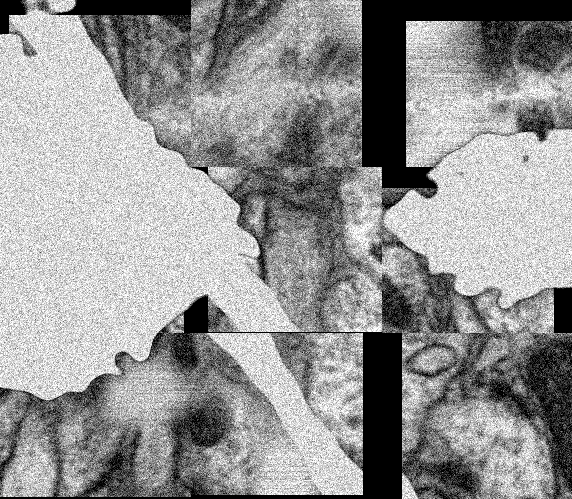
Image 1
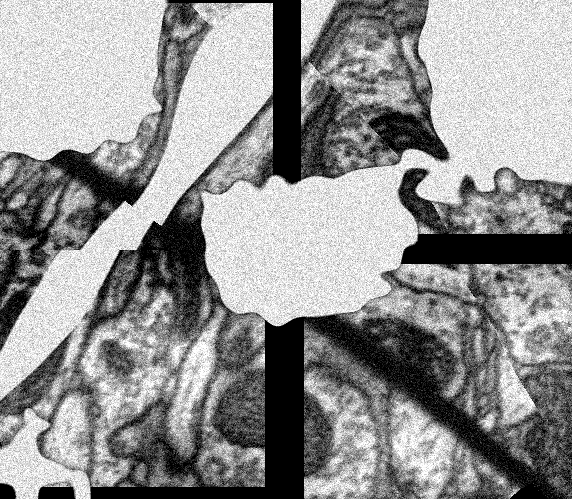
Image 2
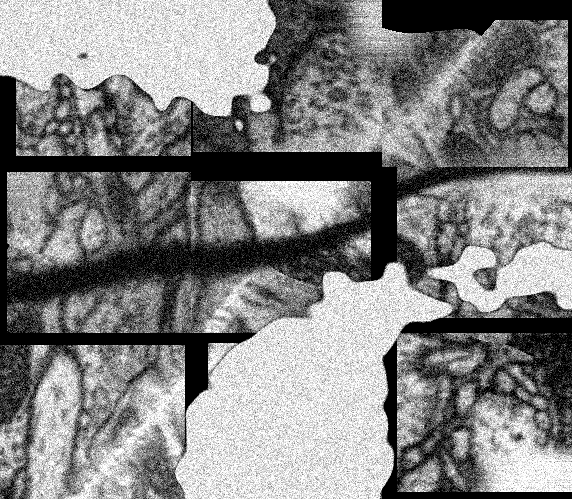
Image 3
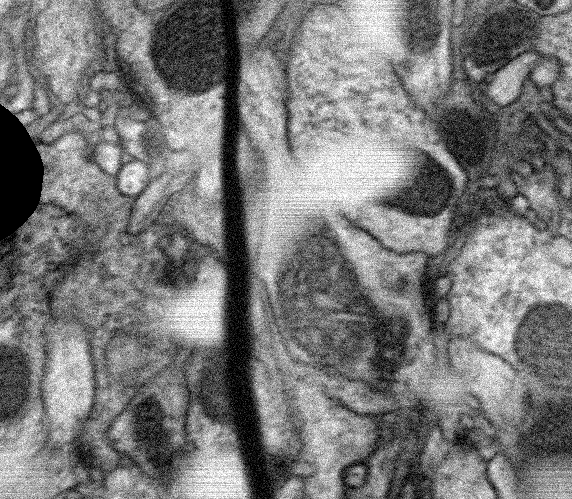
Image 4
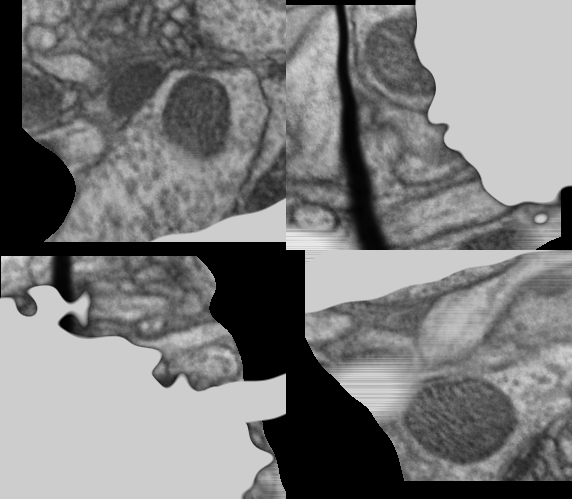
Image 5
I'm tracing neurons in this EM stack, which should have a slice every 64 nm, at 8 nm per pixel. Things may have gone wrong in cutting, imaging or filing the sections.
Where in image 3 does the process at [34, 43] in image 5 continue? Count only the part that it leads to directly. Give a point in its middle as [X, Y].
[541, 100]

